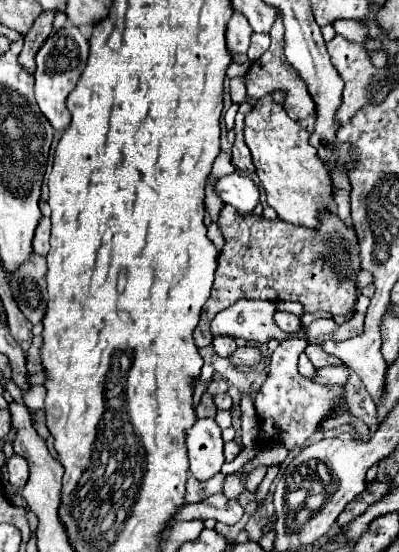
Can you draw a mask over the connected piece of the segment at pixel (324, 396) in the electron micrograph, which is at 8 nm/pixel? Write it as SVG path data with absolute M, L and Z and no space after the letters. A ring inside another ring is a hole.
M301 325L295 333L291 333L291 339L279 343L279 347L273 351L269 375L255 397L255 409L261 419L259 439L283 443L289 451L301 447L317 431L321 421L327 419L327 415L333 415L347 407L343 401L341 387L317 385L299 375L297 357L305 351L305 347L307 347L307 327Z

